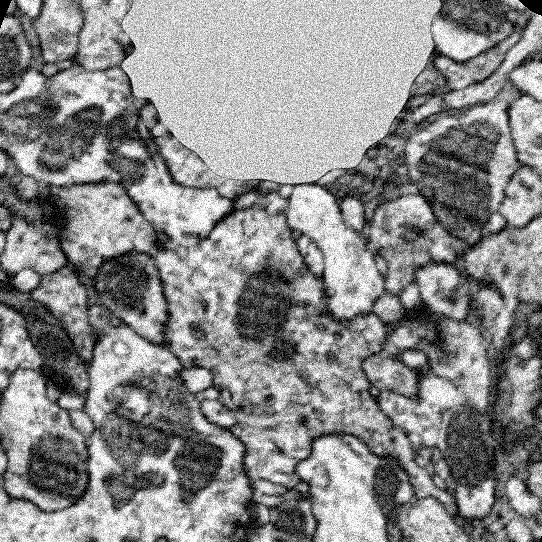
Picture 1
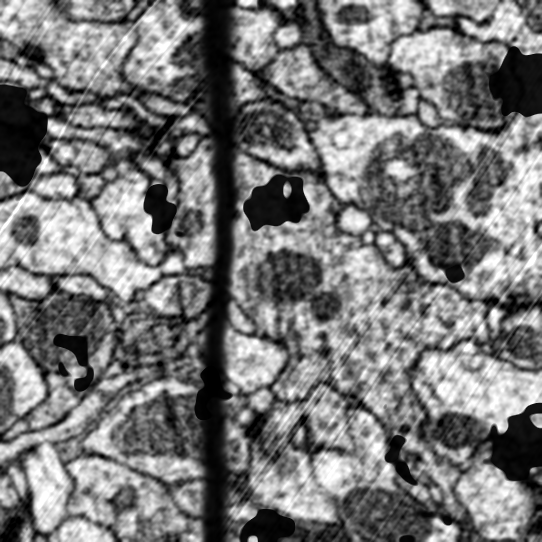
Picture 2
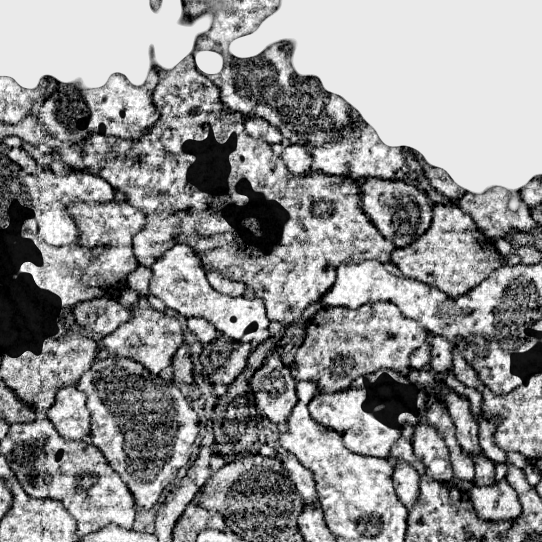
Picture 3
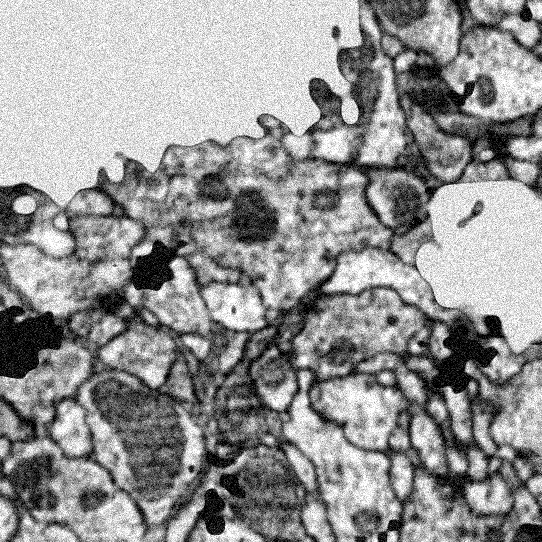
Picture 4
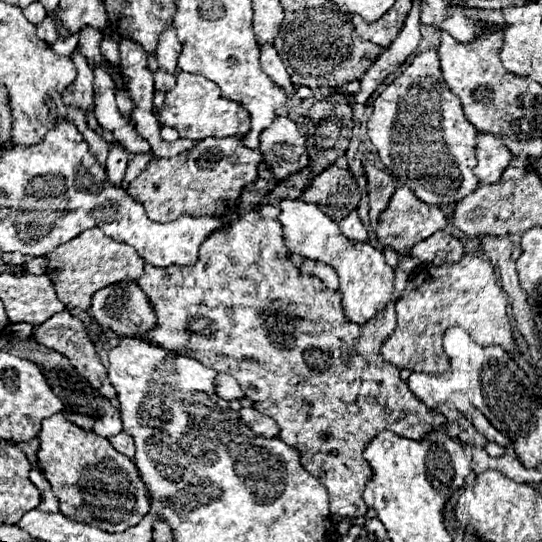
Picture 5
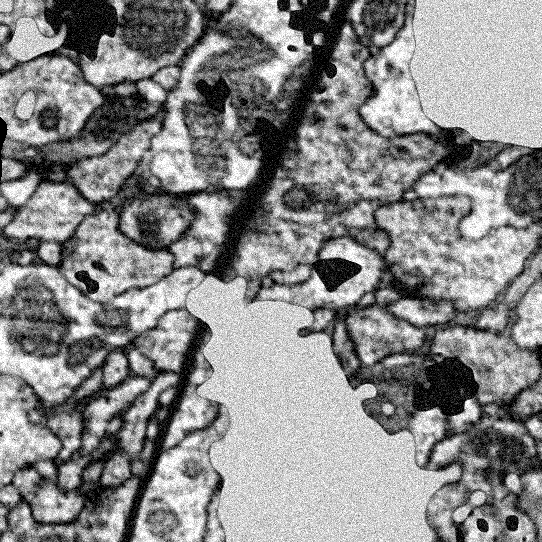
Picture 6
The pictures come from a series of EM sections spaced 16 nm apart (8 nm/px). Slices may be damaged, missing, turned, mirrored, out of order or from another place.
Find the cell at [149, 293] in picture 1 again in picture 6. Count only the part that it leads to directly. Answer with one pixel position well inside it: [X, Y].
[154, 222]

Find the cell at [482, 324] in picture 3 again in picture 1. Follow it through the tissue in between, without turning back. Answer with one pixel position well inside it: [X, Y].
[68, 127]

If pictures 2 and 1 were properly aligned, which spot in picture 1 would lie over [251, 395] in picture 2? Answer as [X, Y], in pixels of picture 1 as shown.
[385, 292]

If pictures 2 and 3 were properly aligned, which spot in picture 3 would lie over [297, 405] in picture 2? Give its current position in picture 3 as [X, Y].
[127, 246]

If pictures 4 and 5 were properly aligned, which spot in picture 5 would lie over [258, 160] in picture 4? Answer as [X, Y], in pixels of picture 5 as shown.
[268, 381]

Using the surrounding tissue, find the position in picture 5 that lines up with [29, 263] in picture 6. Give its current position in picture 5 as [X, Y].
[20, 255]

